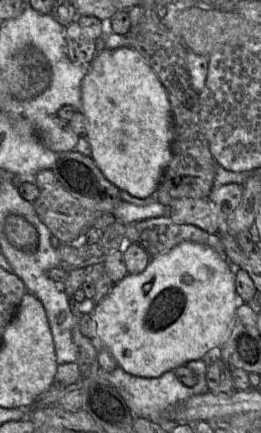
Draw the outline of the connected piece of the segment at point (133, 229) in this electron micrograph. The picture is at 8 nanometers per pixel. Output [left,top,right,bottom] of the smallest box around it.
[125,217,227,261]

